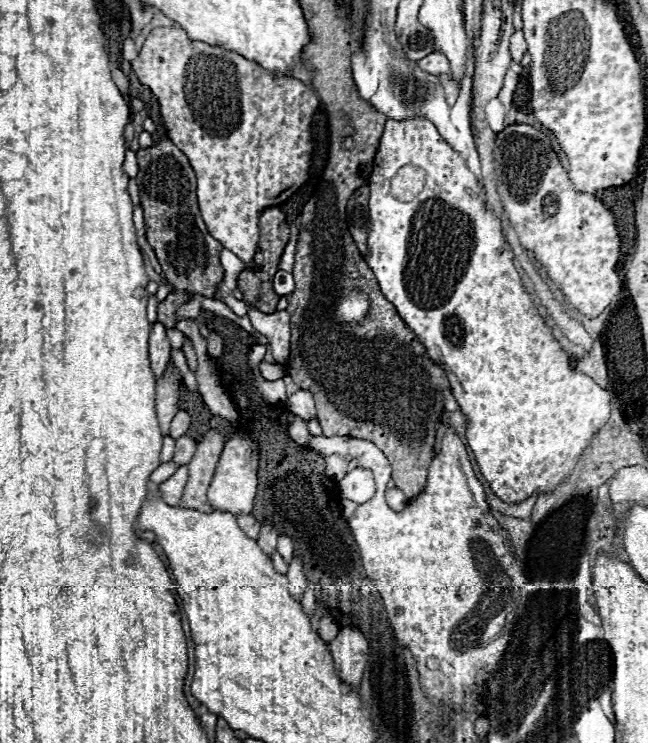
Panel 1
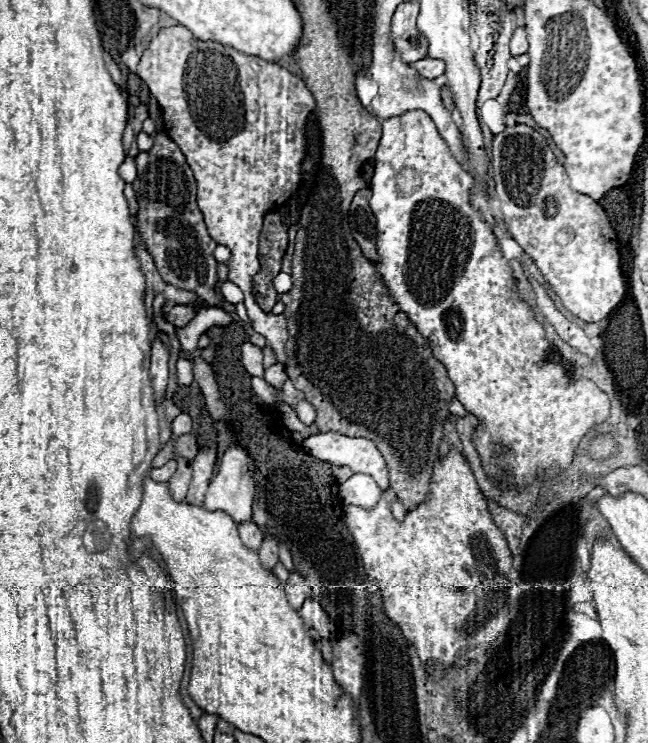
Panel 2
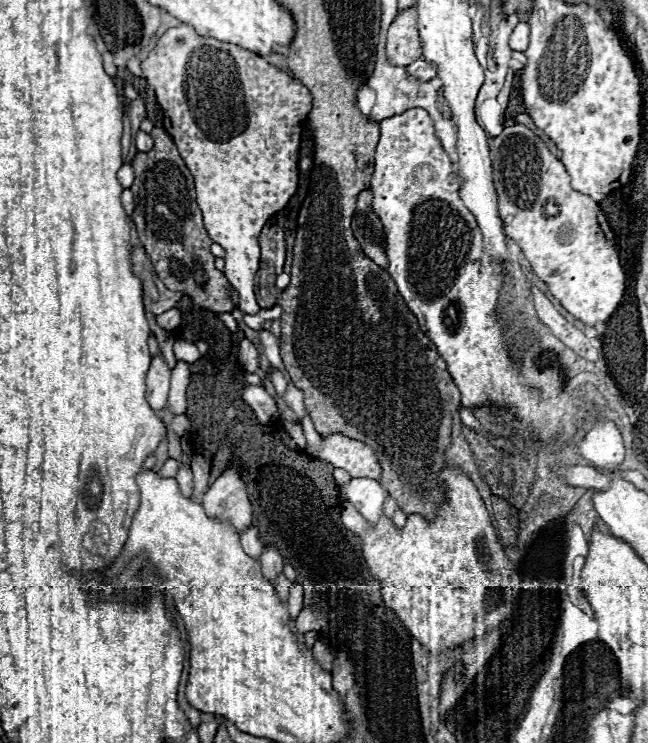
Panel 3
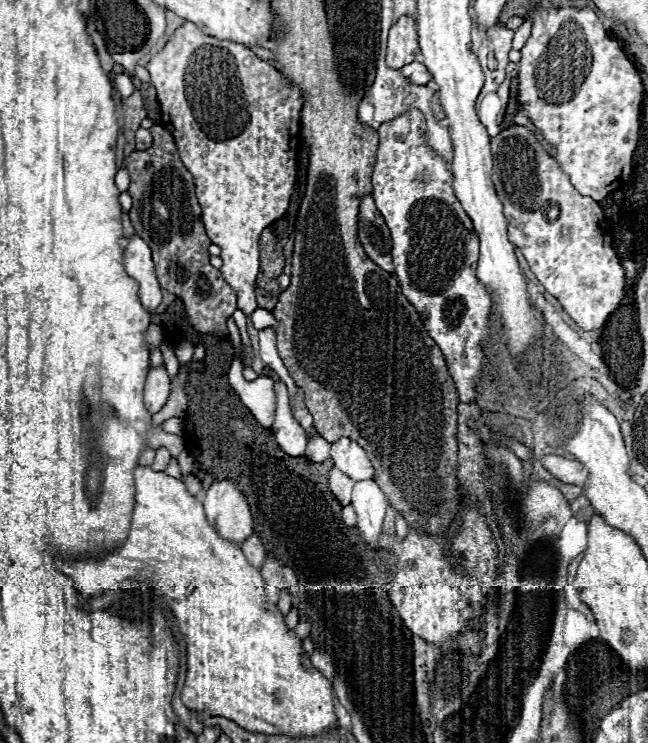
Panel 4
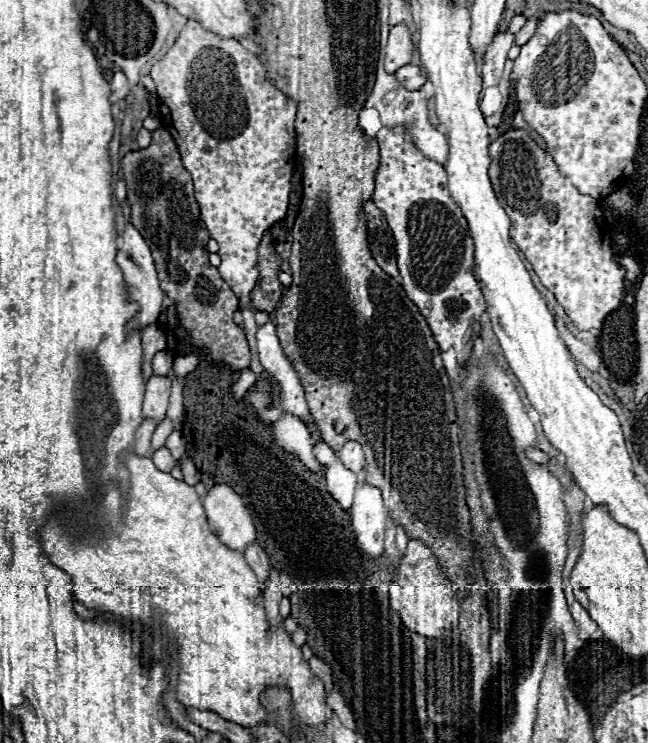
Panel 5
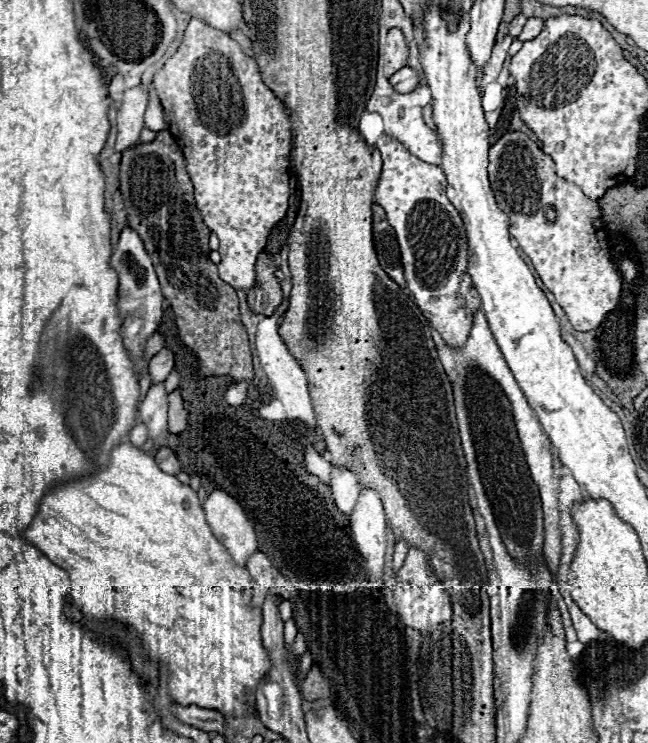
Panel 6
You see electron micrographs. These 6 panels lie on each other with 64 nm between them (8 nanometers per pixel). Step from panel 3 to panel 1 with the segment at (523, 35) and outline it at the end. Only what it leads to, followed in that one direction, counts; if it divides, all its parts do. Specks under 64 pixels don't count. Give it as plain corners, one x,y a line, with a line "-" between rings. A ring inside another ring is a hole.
522,30
512,34
512,38
510,38
510,54
512,54
514,62
520,62
522,56
526,54
526,42
524,42
524,36
522,36

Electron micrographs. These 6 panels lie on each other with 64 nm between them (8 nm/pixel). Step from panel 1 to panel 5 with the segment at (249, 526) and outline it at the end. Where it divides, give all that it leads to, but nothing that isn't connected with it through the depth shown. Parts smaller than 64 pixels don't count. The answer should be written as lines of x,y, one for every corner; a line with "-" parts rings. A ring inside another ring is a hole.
252,544
252,546
246,548
244,556
246,556
248,566
254,570
256,580
260,582
260,588
262,588
262,586
268,582
268,574
270,574
270,560
268,560
268,554
266,554
258,544

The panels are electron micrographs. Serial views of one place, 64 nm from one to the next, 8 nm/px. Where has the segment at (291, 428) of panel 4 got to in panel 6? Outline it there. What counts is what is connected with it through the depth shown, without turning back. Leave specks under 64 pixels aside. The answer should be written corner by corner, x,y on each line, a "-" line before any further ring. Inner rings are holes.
302,438
302,442
304,442
304,448
306,448
306,468
312,474
316,474
322,484
330,486
330,462
326,458
322,458
320,454
316,454
306,438

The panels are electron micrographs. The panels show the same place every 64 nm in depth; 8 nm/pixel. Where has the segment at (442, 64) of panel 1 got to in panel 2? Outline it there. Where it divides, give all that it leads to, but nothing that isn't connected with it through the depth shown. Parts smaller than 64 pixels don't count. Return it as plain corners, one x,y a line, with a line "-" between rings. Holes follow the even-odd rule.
422,58
422,60
418,60
418,62
410,64
410,66
412,66
420,76
432,78
432,80
444,74
444,62
442,62
442,60
434,60
434,58

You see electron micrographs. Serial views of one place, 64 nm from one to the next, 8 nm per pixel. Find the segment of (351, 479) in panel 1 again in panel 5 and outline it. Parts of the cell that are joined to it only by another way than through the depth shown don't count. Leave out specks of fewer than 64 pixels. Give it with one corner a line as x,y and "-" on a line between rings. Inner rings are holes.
370,484
358,486
350,512
352,528
362,552
372,560
380,560
384,554
384,530
388,520
380,490

